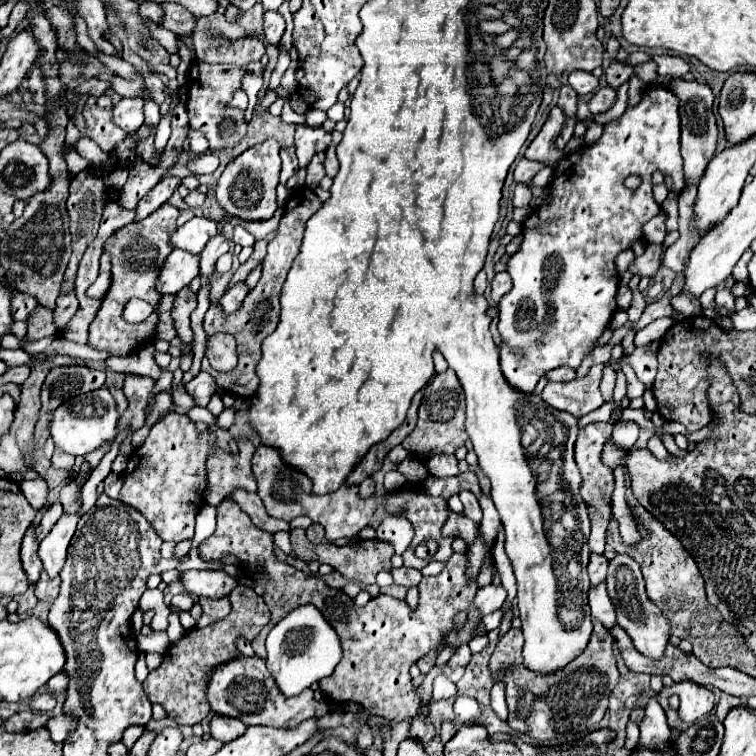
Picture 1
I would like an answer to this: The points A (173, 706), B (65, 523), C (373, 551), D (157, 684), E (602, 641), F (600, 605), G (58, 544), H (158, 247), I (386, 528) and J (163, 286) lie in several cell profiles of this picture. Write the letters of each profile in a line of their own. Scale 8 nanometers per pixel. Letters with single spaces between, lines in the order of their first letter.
A D
B G
C
E
F
H
I
J

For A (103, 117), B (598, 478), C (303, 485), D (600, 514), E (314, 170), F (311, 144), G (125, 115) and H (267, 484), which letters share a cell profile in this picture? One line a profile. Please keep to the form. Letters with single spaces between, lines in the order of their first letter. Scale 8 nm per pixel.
A
B D
C H
E
F
G

